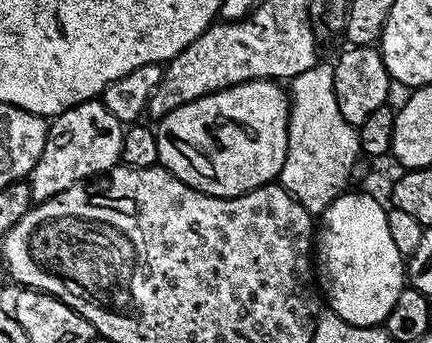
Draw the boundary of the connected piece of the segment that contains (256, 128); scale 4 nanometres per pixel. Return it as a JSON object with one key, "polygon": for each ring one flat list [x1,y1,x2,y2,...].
{"polygon":[[250,80,244,84,234,84,231,88,223,88,220,92,210,92,208,96,197,98,193,102,185,102,185,106,177,106,169,114,158,117,155,137,157,138,157,154,159,164,172,172,181,182,185,182,190,188,196,188,198,192,204,192,210,196,240,196,249,190,258,188,260,184,272,183,278,177,281,166,287,157,287,114,289,111,289,96,283,92,274,80]]}

